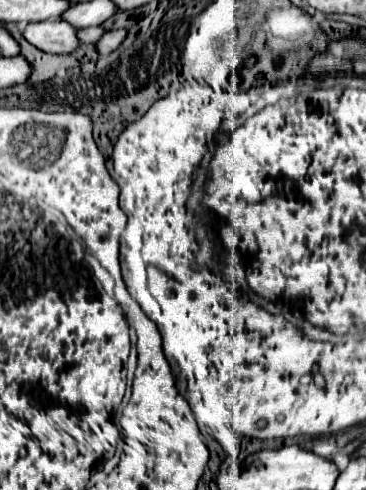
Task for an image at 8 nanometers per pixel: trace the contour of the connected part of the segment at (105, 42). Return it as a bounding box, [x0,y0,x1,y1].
[95,30,127,54]

